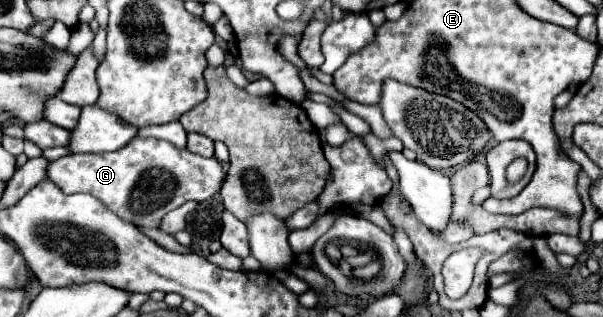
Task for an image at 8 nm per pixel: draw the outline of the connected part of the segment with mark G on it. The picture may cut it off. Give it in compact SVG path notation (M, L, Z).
M133 138L125 148L107 152L107 154L69 154L55 162L49 162L47 166L47 178L55 182L65 194L75 192L87 192L97 196L103 204L107 204L115 214L125 214L129 222L135 222L137 226L147 228L159 228L161 218L169 212L179 208L181 204L195 200L207 200L211 198L225 180L225 168L215 158L201 158L189 150L179 150L177 146L157 140L157 138Z

